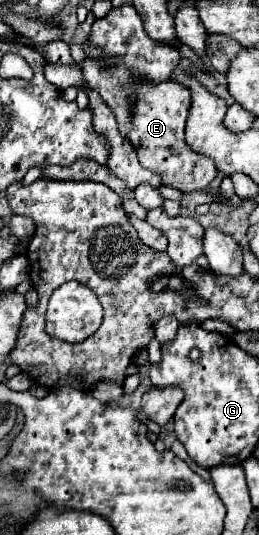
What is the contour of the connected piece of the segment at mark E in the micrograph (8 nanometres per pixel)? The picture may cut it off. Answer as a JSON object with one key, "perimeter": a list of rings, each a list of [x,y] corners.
{"perimeter":[[[138,80],[128,96],[132,98],[132,128],[128,138],[138,152],[140,164],[152,172],[158,172],[168,186],[182,192],[206,190],[218,176],[218,170],[210,158],[192,152],[184,140],[184,126],[190,110],[188,88],[174,80],[162,82],[158,86],[150,84],[148,80]]]}

